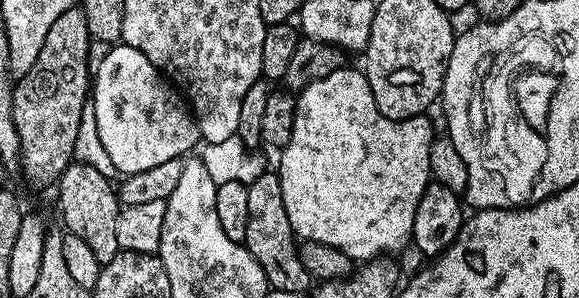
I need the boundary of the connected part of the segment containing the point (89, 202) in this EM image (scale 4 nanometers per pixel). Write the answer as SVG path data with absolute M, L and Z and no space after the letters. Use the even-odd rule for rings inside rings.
M78 163L69 164L68 169L61 174L61 219L65 222L64 230L68 234L80 237L95 253L95 257L102 265L110 263L121 250L117 235L117 222L122 204L119 202L118 192L114 184L99 169L91 169L91 165Z

